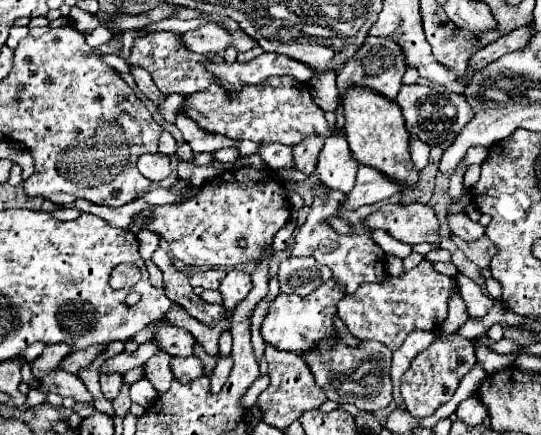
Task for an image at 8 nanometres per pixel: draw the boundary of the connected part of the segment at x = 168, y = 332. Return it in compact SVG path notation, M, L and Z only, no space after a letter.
M172 325L158 327L152 333L152 341L172 357L186 357L192 353L194 347L194 337L188 331Z

